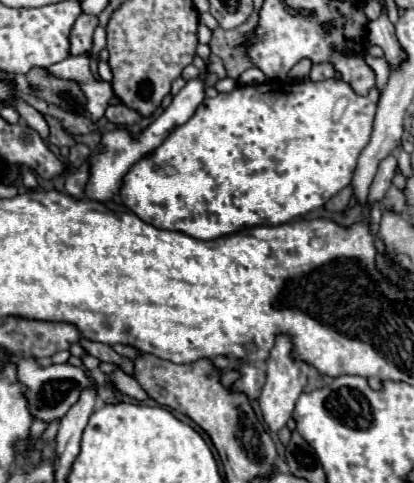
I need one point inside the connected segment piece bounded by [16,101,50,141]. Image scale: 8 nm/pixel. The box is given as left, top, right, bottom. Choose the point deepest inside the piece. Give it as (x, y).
(29, 115)

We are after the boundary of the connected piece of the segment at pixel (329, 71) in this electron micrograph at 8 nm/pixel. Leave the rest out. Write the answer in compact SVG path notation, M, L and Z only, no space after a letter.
M322 61L322 63L314 65L312 71L310 71L310 79L312 79L312 81L330 79L330 77L334 77L334 75L336 75L336 69L334 69L334 65L328 63L328 61Z

